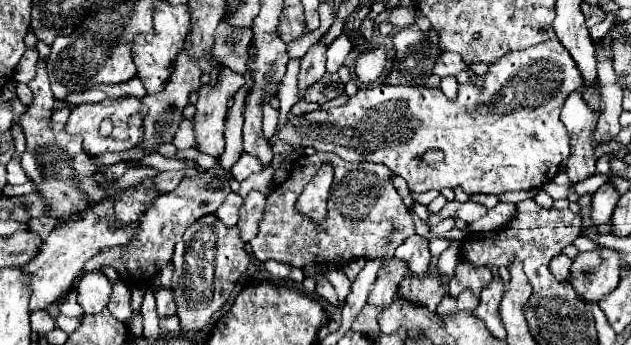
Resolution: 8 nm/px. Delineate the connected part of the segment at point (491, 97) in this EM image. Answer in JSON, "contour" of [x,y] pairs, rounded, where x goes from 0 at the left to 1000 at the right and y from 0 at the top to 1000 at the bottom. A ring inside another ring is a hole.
{"contour":[[[867,116],[861,128],[851,128],[851,133],[842,133],[842,139],[832,139],[832,145],[823,145],[823,151],[807,151],[803,162],[791,168],[784,186],[775,186],[772,197],[772,214],[762,220],[765,226],[765,249],[753,249],[750,243],[750,226],[740,232],[740,243],[727,243],[724,255],[724,284],[721,290],[708,290],[702,261],[699,255],[677,255],[677,249],[620,249],[620,243],[610,243],[610,238],[601,238],[594,255],[575,255],[569,261],[563,278],[556,278],[544,307],[537,313],[525,313],[518,325],[509,325],[509,319],[499,319],[499,325],[490,325],[490,330],[480,330],[480,336],[458,336],[458,354],[455,365],[445,371],[442,383],[442,400],[461,423],[496,423],[499,435],[509,435],[509,441],[528,441],[534,446],[537,458],[550,464],[550,470],[591,470],[591,475],[613,475],[613,487],[620,487],[623,504],[635,510],[645,533],[648,533],[648,551],[651,557],[677,557],[677,551],[702,551],[702,545],[734,545],[734,557],[740,562],[794,562],[794,557],[810,557],[810,551],[845,551],[845,545],[854,545],[857,533],[867,533],[880,516],[880,504],[886,499],[886,481],[902,458],[902,388],[895,377],[895,365],[889,359],[886,348],[886,330],[889,330],[889,313],[892,313],[892,296],[899,284],[902,267],[908,261],[918,261],[924,255],[924,226],[908,180],[908,168],[902,162],[902,151],[895,145],[895,133],[886,122],[886,116]],[[677,435],[699,435],[705,452],[696,475],[670,475],[670,464],[664,464],[664,452],[670,452],[670,441]]]}

